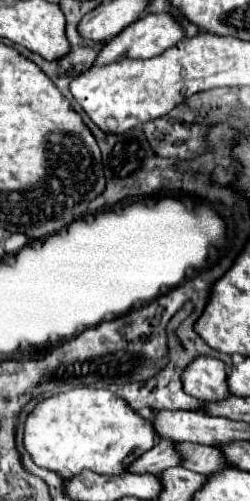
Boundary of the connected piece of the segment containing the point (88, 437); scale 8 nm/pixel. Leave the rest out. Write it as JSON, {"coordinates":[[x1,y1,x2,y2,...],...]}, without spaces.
{"coordinates":[[75,387,41,401,25,423,25,449,39,467,63,477,83,471,119,475,155,445,153,425,107,389]]}

